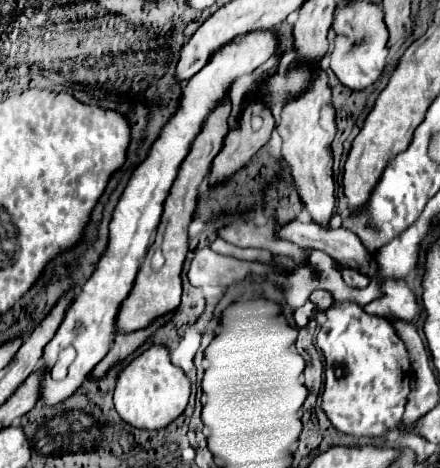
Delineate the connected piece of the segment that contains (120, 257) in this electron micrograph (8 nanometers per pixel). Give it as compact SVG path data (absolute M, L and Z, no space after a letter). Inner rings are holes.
M277 28L251 30L239 38L233 38L231 42L227 42L227 46L221 46L219 50L215 50L215 54L211 54L211 58L207 60L205 68L201 68L193 78L189 78L189 82L181 88L177 110L161 128L157 140L151 144L151 148L147 152L145 160L133 170L133 174L131 174L131 178L129 178L129 182L127 182L127 186L125 186L125 190L123 190L123 194L113 210L113 218L109 222L109 242L107 242L107 248L97 262L95 272L85 282L85 286L81 288L81 292L77 294L73 304L69 306L55 338L45 346L45 354L43 354L41 362L47 368L51 368L55 364L57 354L63 348L75 346L75 350L77 350L77 358L69 366L69 372L63 380L55 382L47 372L45 382L41 386L41 400L45 404L55 406L57 402L63 402L69 394L73 394L81 386L81 382L87 378L87 374L97 366L97 362L103 360L105 354L109 352L109 344L115 340L115 334L117 334L115 332L117 312L121 308L121 302L127 298L127 294L133 288L133 280L135 280L135 274L139 270L139 260L145 256L145 252L151 244L151 236L159 226L159 220L163 214L163 202L165 202L165 198L167 198L167 194L177 178L177 170L179 170L183 158L187 156L187 152L191 148L191 142L195 140L195 136L203 128L203 122L207 120L211 110L219 106L221 98L227 94L231 84L239 76L251 74L265 60L269 60L277 52L277 44L279 44ZM77 320L83 324L81 332L75 330Z

